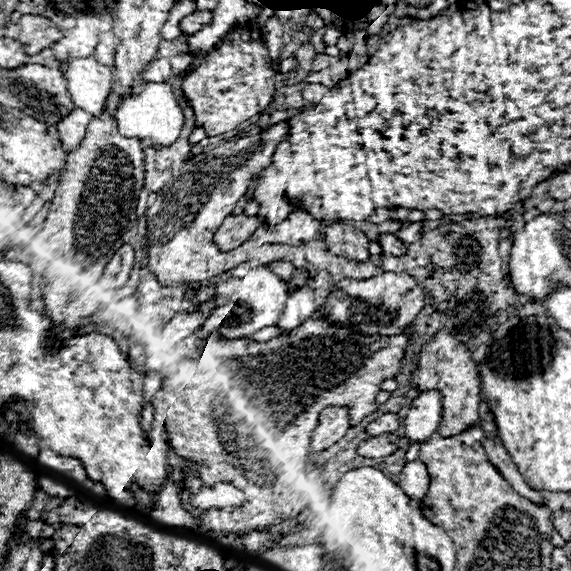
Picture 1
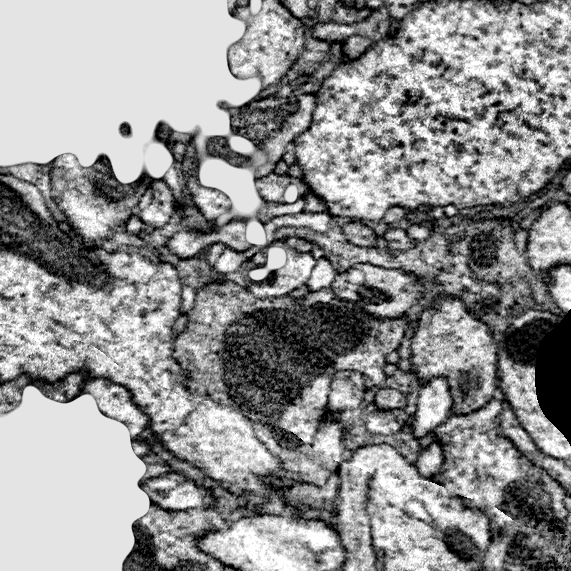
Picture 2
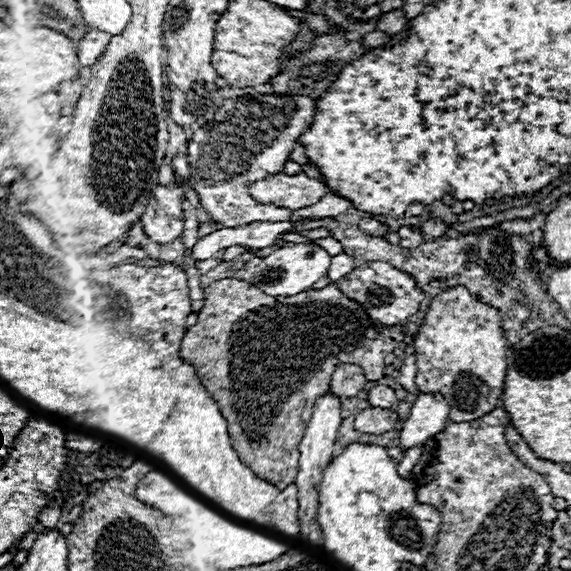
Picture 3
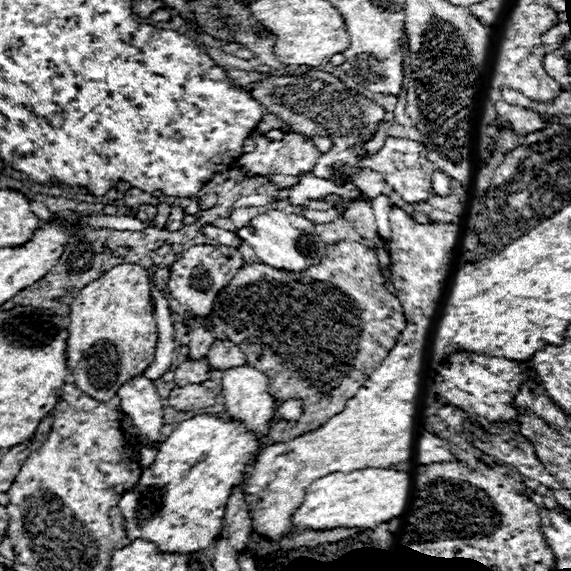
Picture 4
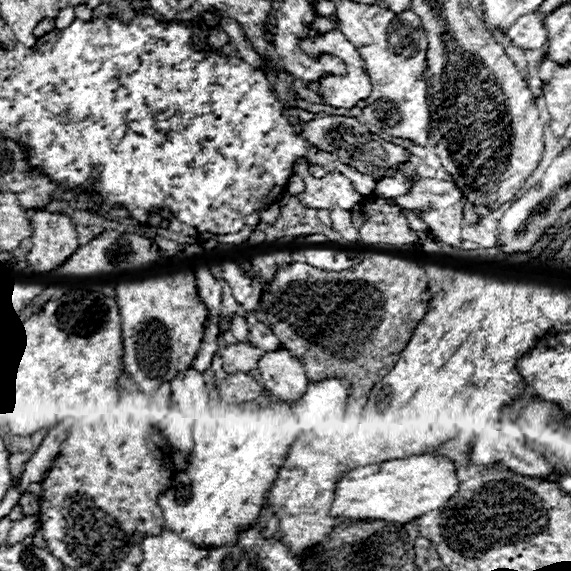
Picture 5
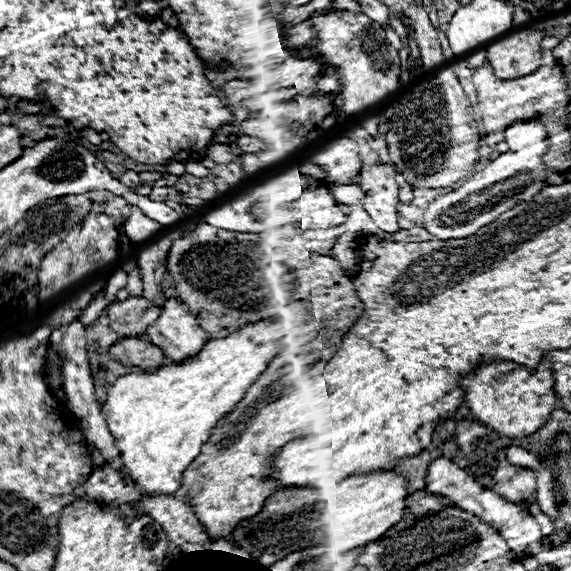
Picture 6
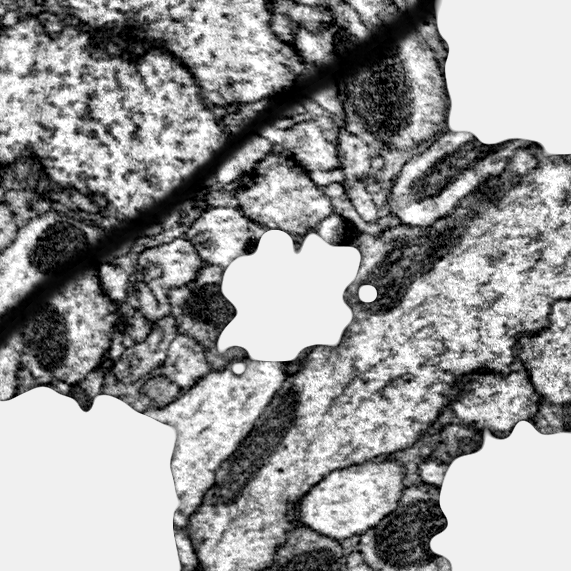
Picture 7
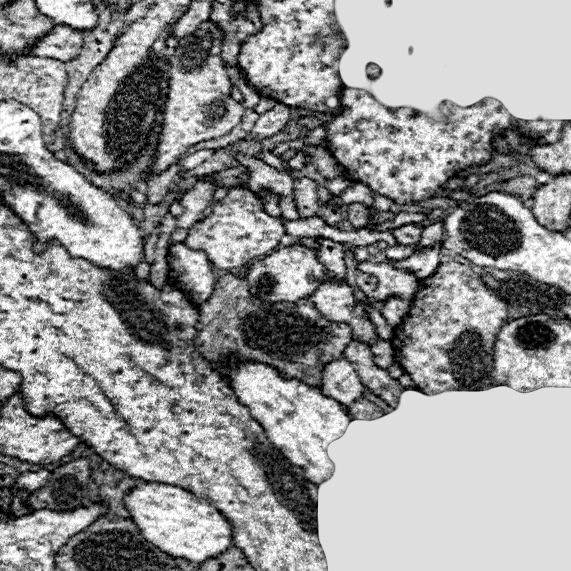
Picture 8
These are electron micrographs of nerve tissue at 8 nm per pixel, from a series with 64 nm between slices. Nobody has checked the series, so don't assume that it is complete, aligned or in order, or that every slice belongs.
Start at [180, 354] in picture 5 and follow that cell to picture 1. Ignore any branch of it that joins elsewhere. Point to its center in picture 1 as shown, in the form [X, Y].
[440, 365]

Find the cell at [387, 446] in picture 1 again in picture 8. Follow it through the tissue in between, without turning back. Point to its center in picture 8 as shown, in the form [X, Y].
[364, 411]

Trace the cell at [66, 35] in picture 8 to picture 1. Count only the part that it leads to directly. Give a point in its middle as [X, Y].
[70, 131]

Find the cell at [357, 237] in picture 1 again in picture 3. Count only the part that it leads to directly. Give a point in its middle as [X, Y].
[373, 227]

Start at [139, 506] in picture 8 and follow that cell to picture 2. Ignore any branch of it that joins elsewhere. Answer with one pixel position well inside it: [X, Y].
[266, 548]

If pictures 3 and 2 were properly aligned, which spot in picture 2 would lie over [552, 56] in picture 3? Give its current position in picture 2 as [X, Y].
[536, 69]

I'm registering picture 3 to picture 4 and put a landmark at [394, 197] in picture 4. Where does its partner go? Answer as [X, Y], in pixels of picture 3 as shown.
[180, 242]

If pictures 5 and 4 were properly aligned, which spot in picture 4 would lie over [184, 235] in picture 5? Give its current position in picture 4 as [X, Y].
[140, 198]

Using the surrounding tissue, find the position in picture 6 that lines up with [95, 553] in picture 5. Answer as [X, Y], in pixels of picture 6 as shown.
[15, 537]

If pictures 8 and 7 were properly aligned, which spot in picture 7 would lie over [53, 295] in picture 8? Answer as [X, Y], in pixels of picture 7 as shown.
[472, 258]

